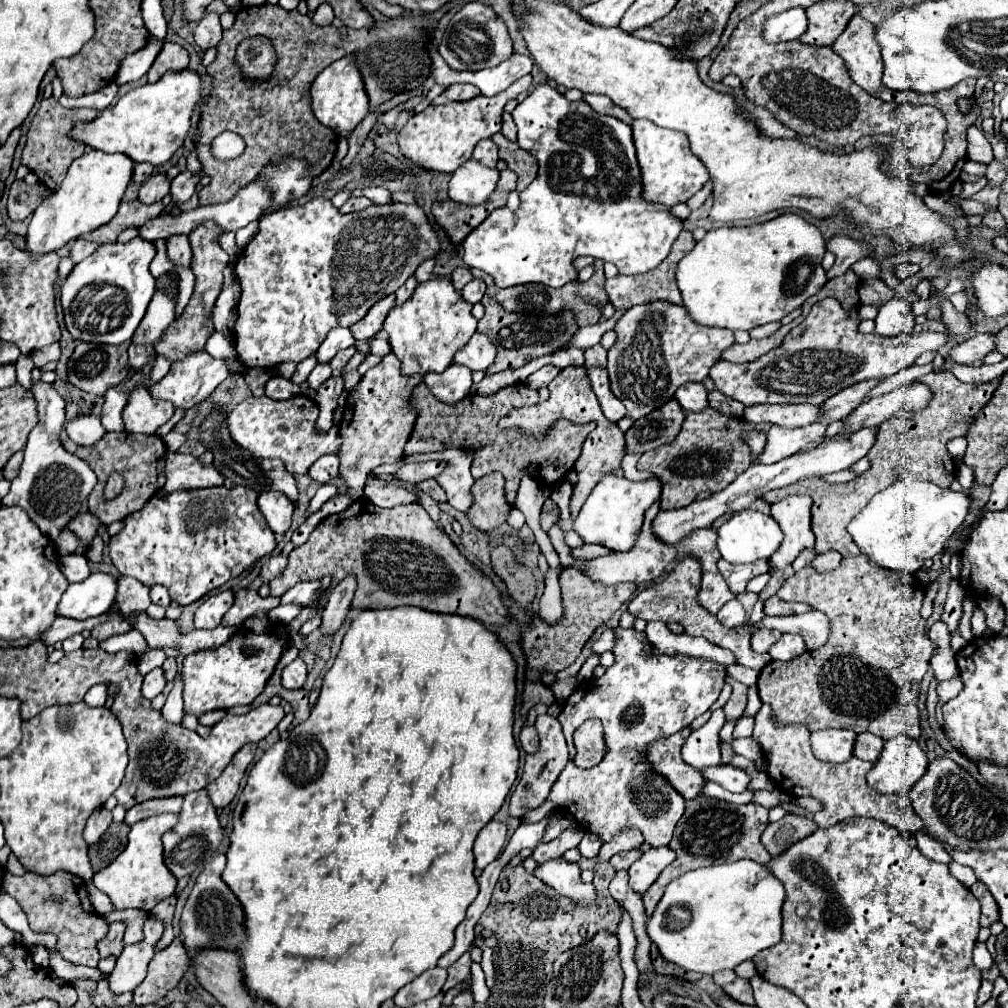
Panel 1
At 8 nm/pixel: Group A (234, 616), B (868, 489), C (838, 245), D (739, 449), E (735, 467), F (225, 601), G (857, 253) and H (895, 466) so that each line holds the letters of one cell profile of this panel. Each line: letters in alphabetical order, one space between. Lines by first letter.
A
B H
C G
D E
F

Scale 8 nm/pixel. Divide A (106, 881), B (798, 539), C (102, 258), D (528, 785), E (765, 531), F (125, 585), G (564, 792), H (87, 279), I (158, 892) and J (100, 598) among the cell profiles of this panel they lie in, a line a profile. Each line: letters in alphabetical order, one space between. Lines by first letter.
A I
B
C H
D
E
F
G
J

